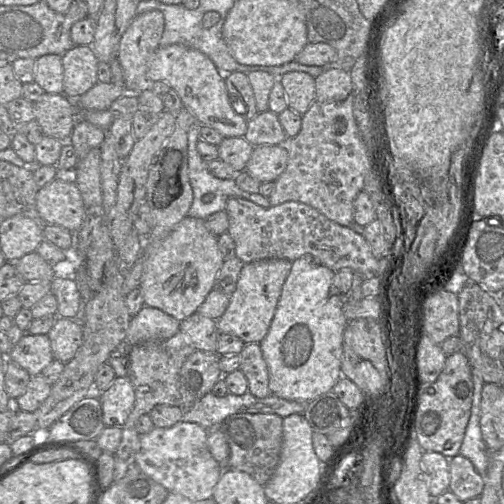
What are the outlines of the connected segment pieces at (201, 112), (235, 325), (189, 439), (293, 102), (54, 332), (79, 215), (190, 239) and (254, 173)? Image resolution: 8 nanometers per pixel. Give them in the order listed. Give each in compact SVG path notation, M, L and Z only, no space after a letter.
M181 44L159 46L149 65L148 82L165 81L180 96L183 108L189 110L199 125L210 126L225 137L244 137L248 121L233 108L222 73L202 52Z
M279 258L246 263L240 272L236 289L230 296L228 308L216 320L220 334L233 334L246 344L260 343L268 334L292 263L291 260Z
M180 421L168 428L155 427L151 432L140 435L136 464L169 493L183 495L191 501L210 499L223 468L209 450L208 435L206 428L189 421Z
M292 71L279 77L287 97L288 108L299 115L306 113L315 99L315 78L302 71Z
M58 316L48 332L48 337L54 359L67 363L82 344L82 323L78 319Z
M55 178L36 195L36 208L45 224L62 226L76 233L84 221L84 204L71 178Z
M187 215L175 225L161 245L150 246L144 254L140 287L145 305L183 321L197 312L214 289L224 261L218 247L218 236L207 230L204 219Z
M286 144L255 146L246 171L259 182L276 181L288 163Z

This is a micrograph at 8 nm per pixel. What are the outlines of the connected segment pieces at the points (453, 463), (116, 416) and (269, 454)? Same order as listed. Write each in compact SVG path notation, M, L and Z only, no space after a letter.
M458 454L450 460L450 485L453 492L462 502L480 497L484 487L484 478L472 462Z
M116 377L103 392L98 392L105 426L123 427L135 403L134 387L129 377Z
M239 413L226 418L220 426L230 449L226 469L245 472L261 486L265 486L275 473L280 461L283 419L279 415L268 413Z

